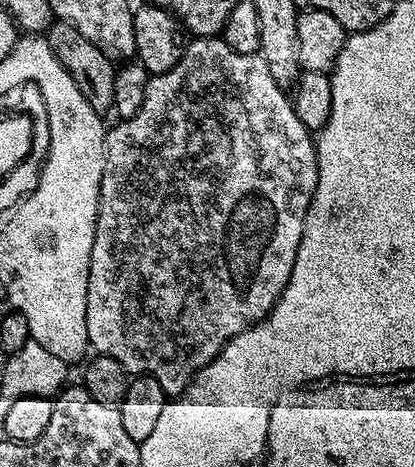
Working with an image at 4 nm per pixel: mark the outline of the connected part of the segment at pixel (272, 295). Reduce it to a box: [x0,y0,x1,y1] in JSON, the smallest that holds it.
[86,37,318,396]

